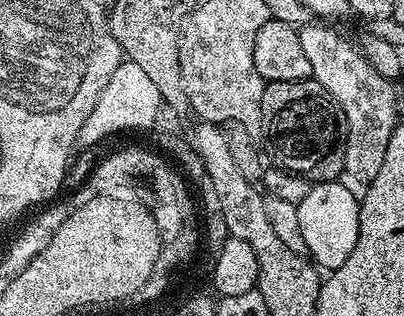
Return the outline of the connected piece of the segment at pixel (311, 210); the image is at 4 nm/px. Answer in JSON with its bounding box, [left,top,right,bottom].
[297,180,360,271]

